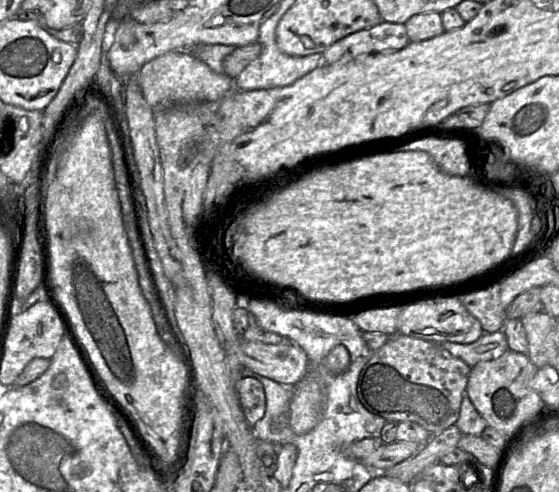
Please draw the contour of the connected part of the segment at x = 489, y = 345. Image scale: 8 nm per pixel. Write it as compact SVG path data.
M502 330L494 333L484 332L470 344L443 342L440 346L471 368L481 361L496 359L508 350L507 339Z

